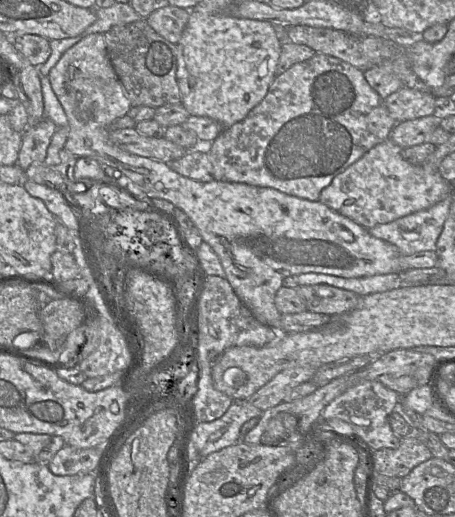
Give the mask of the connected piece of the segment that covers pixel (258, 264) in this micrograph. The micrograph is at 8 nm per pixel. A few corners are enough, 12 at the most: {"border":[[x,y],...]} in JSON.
{"border":[[102,33],[48,74],[67,153],[184,211],[240,301],[281,334],[286,277],[402,273],[396,246],[273,188],[124,151],[131,103]]}

